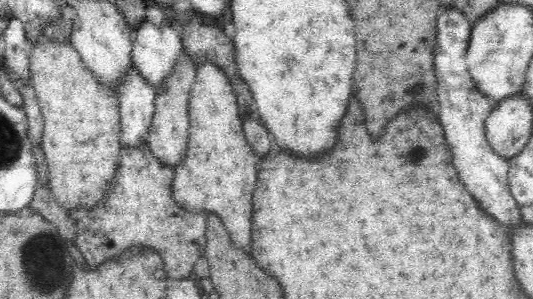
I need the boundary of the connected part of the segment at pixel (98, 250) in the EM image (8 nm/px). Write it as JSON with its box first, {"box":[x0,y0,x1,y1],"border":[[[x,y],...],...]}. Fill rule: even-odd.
{"box":[71,145,208,281],"border":[[[147,145],[141,148],[120,150],[120,162],[110,182],[110,191],[93,209],[71,209],[75,221],[77,246],[93,268],[103,258],[115,258],[119,252],[133,247],[147,247],[159,253],[168,280],[180,281],[193,278],[192,270],[206,251],[208,213],[189,213],[181,209],[172,195],[174,170],[162,164]]]}

